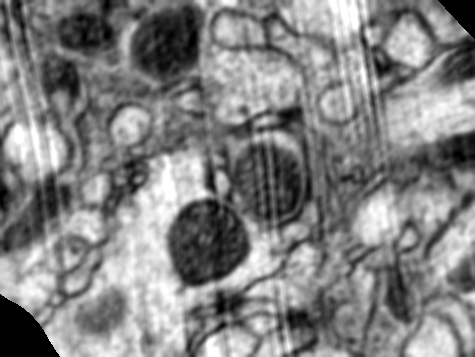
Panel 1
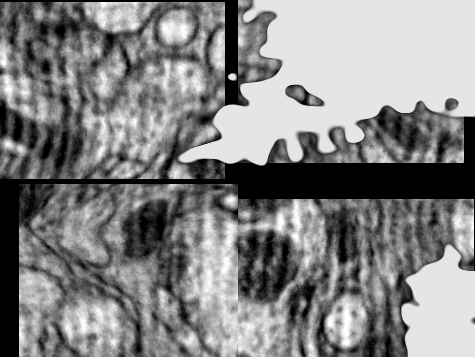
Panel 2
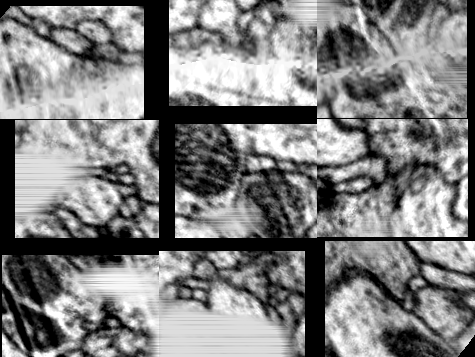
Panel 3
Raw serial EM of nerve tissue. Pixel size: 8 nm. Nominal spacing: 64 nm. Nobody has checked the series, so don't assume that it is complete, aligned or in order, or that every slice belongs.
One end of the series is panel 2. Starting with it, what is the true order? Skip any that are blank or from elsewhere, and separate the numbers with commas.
2, 1, 3

